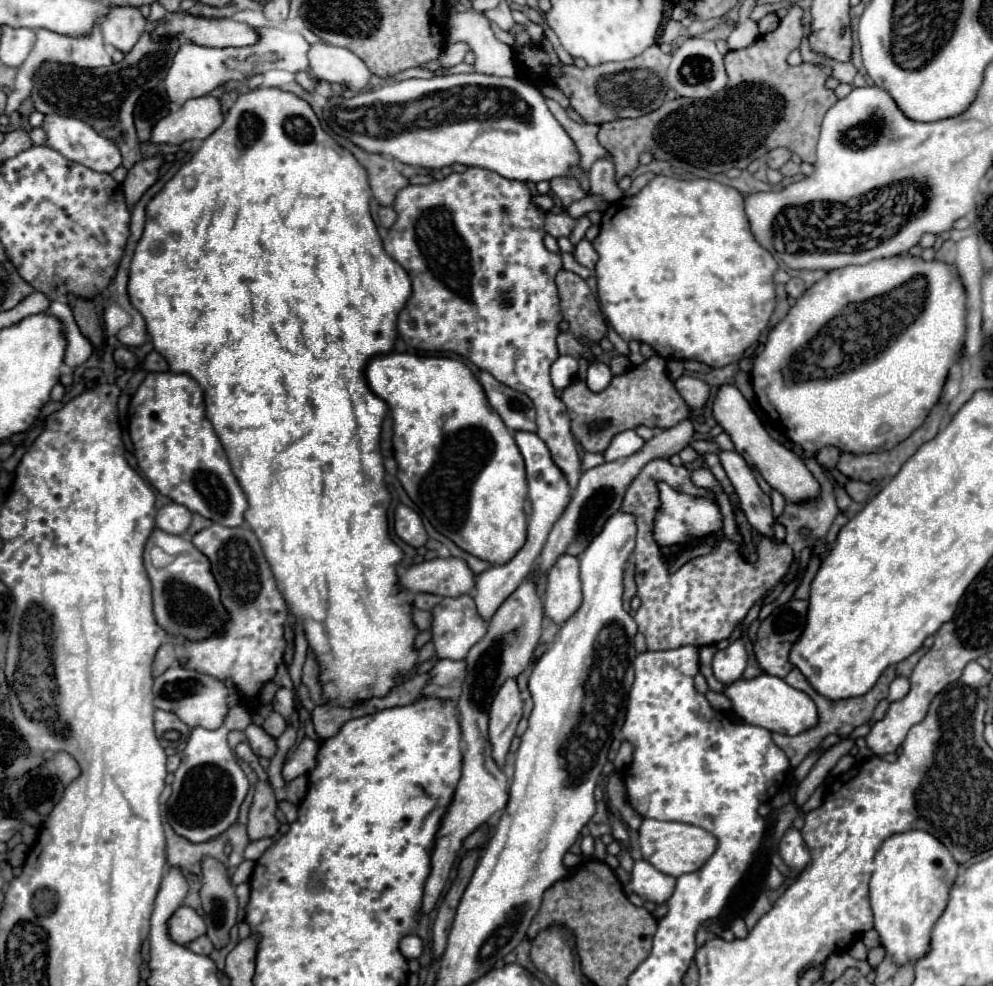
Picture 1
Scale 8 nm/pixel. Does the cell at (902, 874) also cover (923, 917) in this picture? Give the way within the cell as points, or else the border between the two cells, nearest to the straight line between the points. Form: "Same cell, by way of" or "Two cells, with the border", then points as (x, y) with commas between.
Same cell, by way of (910, 906)

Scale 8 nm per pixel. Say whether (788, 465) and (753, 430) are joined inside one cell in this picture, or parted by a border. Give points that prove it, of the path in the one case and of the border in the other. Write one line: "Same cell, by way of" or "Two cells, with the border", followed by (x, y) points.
Same cell, by way of (767, 451)

